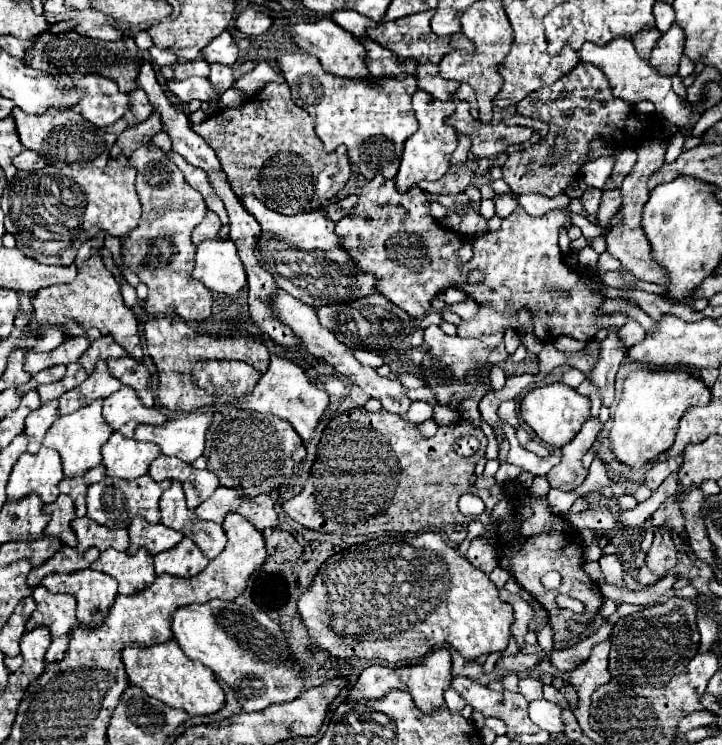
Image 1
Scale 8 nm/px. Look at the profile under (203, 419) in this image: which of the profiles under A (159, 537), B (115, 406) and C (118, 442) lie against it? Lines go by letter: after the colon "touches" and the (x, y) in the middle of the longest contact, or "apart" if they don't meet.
A: apart
B: touches (151, 424)
C: touches (149, 441)

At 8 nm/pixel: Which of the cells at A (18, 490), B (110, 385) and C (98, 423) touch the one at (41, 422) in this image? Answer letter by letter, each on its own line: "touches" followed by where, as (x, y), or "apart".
A: touches (34, 452)
B: touches (58, 407)
C: touches (48, 429)

